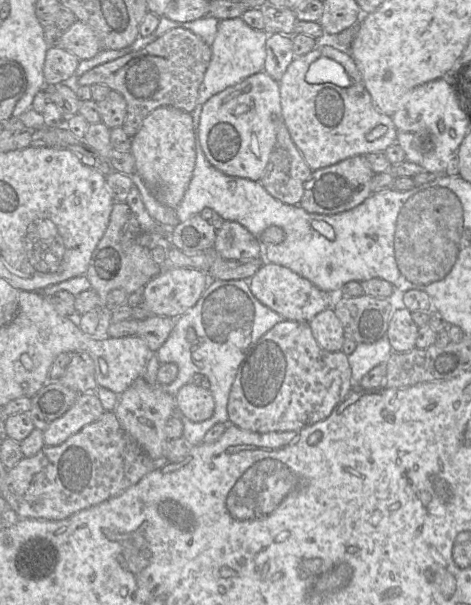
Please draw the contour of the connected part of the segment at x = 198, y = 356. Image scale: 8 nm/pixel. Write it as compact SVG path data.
M208 278L207 288L198 302L180 317L175 319L174 328L167 340L157 352L151 352L151 356L143 372L143 378L150 385L158 385L157 372L160 365L164 363L175 363L179 369L177 378L172 383L166 386L161 386L172 396L176 396L179 389L188 384L194 374L203 374L209 379L209 389L215 401L214 414L211 418L202 422L193 422L181 413L176 412L176 415L179 416L183 423L182 437L192 446L201 444L207 431L215 424L228 423L227 406L229 394L240 364L244 360L249 348L272 327L283 320L285 320L283 316L262 304L253 295L249 287L249 281L243 279L219 280Z

